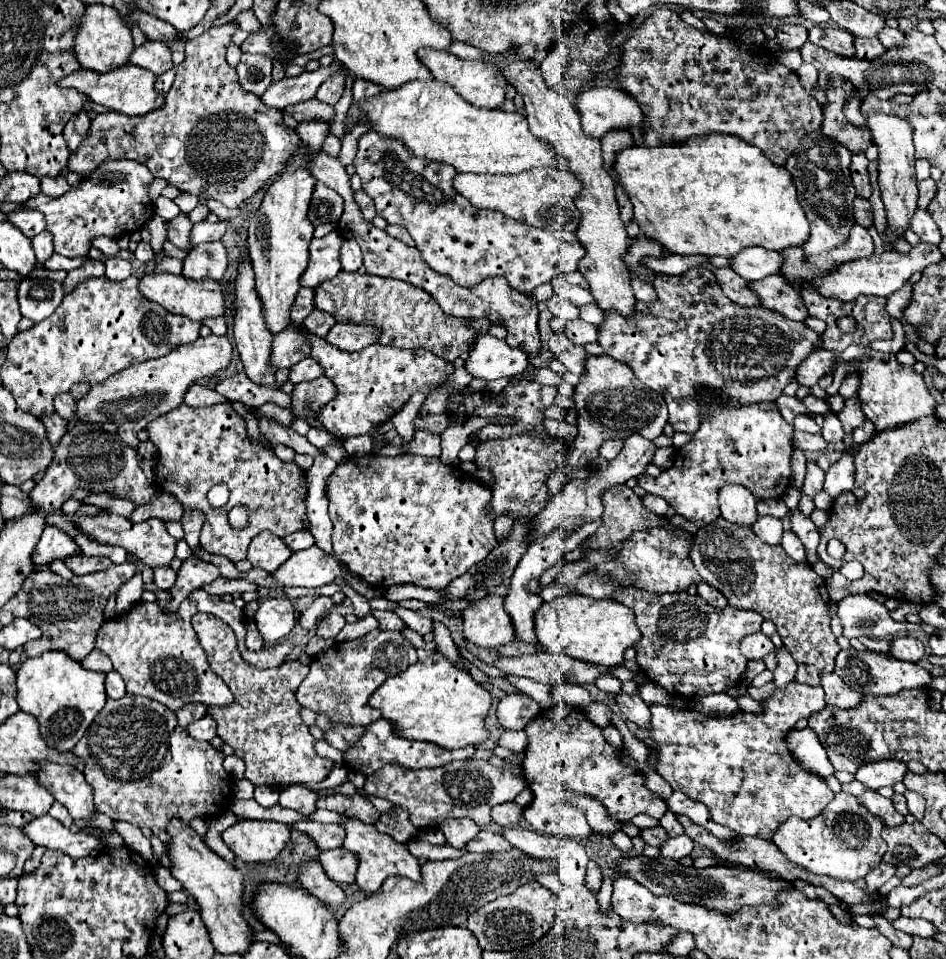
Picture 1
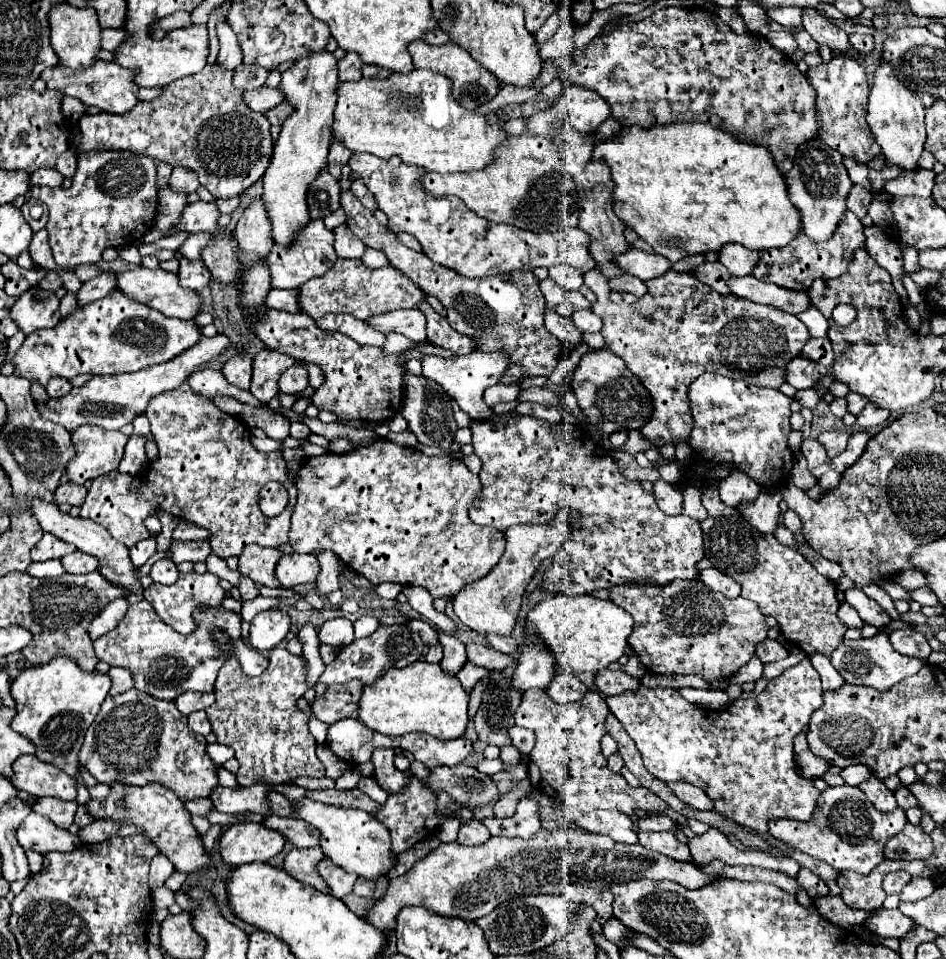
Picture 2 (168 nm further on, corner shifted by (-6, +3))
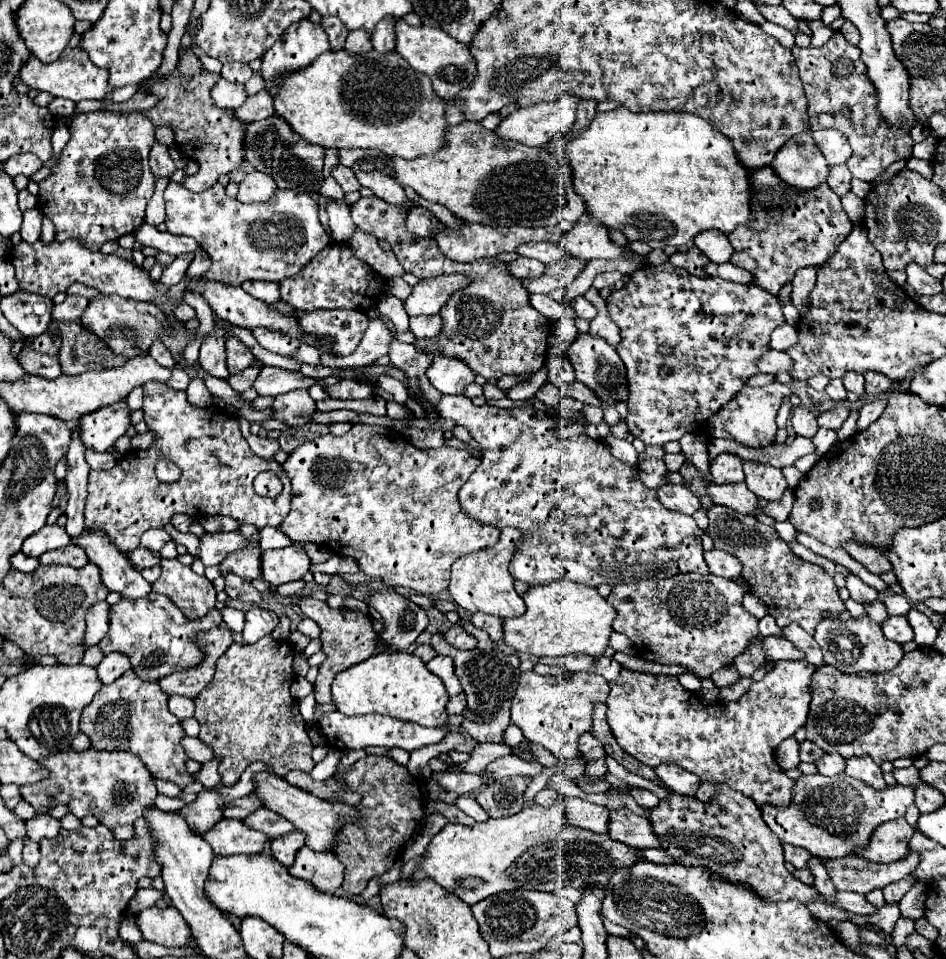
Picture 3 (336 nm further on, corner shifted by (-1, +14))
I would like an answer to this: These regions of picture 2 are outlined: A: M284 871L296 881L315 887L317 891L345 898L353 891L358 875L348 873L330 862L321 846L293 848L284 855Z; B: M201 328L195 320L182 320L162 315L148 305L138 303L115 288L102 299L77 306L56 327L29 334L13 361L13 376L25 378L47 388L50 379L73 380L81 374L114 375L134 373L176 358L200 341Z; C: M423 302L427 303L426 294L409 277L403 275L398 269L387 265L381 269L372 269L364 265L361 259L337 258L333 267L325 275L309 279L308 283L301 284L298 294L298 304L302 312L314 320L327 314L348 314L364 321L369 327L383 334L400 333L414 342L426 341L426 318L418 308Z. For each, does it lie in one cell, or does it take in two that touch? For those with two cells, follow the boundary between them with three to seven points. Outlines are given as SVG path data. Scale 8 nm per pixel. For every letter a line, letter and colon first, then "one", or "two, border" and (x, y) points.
A: two, border (325, 858), (317, 864), (317, 873), (324, 881), (330, 893)
B: one
C: two, border (417, 308), (391, 309), (383, 313), (373, 314), (363, 320)

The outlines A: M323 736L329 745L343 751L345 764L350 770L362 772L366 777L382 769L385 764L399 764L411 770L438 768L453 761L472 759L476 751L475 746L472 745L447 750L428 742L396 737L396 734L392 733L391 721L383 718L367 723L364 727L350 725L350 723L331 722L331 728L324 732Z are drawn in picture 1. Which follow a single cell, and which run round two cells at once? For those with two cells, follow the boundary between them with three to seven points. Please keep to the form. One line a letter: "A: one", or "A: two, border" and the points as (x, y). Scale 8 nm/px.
A: two, border (364, 727), (363, 732), (343, 751)

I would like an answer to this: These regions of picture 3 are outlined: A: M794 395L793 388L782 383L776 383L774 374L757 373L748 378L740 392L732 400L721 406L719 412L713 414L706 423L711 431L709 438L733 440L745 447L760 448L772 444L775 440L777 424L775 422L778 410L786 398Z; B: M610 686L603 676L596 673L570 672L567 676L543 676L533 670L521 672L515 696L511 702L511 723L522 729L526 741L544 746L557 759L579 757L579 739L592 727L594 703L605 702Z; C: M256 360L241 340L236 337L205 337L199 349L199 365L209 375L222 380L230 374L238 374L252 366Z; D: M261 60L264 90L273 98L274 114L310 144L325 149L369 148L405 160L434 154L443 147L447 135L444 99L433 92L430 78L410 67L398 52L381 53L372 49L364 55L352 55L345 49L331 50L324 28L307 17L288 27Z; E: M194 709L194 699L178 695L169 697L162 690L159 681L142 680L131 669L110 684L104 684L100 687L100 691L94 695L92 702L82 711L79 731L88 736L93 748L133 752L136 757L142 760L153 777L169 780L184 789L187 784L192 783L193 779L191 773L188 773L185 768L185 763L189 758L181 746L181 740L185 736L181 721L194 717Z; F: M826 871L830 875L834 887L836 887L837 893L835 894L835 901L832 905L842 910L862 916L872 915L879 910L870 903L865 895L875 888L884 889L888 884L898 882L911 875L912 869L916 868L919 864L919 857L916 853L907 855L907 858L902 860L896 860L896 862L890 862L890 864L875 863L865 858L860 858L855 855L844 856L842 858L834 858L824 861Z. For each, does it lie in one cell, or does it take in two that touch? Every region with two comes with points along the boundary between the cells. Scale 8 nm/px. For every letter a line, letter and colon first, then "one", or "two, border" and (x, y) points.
A: two, border (775, 382), (760, 387), (745, 385)
B: one
C: two, border (225, 339), (226, 366), (230, 373)
D: two, border (330, 49), (320, 53), (300, 70), (284, 71), (274, 78), (265, 80)
E: two, border (169, 697), (167, 707), (180, 721)
F: two, border (837, 891), (855, 891), (864, 895)

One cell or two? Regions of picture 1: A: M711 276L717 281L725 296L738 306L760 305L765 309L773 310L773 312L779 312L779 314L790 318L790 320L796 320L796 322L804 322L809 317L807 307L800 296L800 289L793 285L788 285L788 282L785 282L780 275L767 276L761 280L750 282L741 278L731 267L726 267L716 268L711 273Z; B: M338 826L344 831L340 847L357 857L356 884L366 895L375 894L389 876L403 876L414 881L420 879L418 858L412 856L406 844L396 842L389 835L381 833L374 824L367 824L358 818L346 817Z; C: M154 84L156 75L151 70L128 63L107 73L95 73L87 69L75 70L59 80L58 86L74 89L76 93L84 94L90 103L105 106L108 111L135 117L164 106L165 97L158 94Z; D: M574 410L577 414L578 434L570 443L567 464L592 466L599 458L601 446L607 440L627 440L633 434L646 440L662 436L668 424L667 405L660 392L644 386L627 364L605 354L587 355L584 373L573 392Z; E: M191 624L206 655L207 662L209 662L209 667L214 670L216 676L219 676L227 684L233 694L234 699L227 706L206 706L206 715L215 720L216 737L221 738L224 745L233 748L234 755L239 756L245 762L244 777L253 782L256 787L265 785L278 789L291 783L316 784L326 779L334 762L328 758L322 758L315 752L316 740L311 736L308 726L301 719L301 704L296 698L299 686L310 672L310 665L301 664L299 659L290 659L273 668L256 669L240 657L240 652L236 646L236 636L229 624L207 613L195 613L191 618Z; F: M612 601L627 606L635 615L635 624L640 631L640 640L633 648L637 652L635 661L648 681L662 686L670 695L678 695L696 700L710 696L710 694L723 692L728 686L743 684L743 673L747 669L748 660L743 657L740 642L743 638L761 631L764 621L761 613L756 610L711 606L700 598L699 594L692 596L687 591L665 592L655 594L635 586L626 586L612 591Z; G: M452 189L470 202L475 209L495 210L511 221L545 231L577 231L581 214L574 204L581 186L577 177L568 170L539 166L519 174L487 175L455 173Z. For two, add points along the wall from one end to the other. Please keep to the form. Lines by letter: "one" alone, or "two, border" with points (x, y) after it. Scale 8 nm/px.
A: two, border (748, 281), (746, 286), (755, 295), (760, 304)
B: one
C: one
D: one
E: one
F: one
G: one

